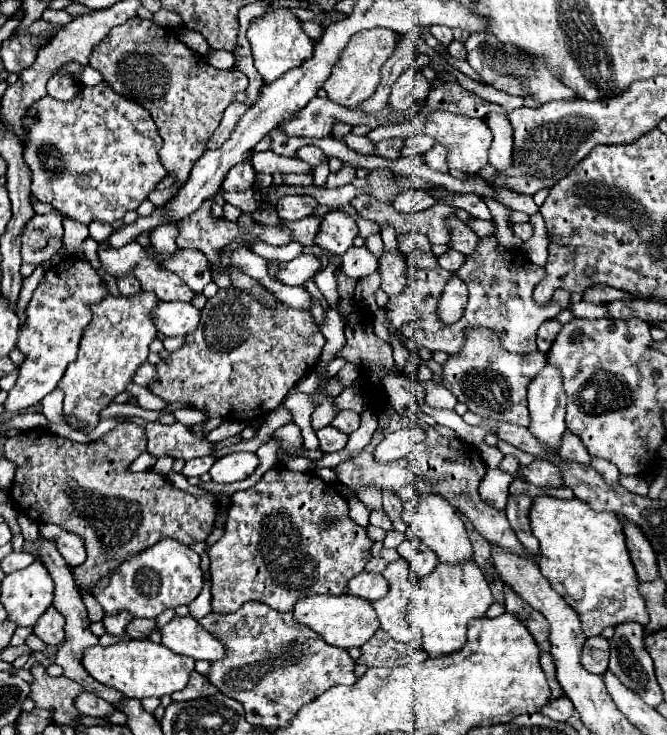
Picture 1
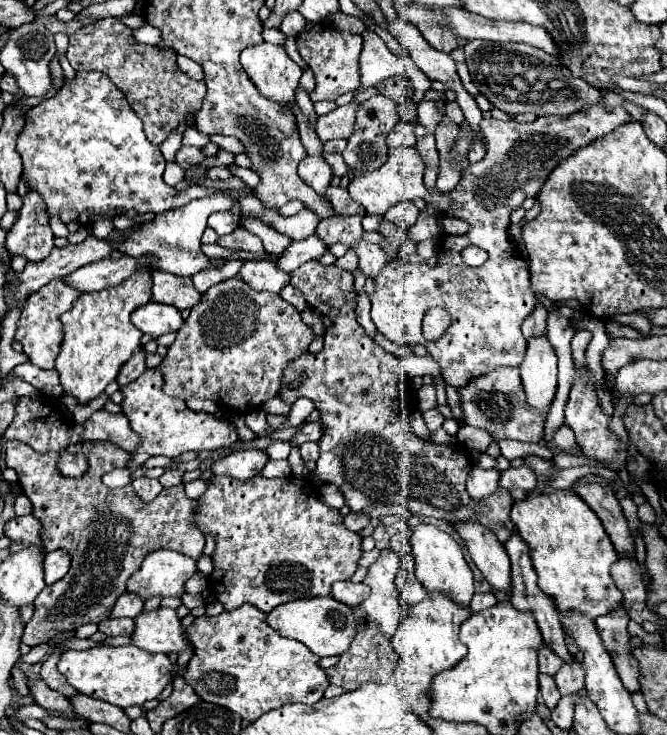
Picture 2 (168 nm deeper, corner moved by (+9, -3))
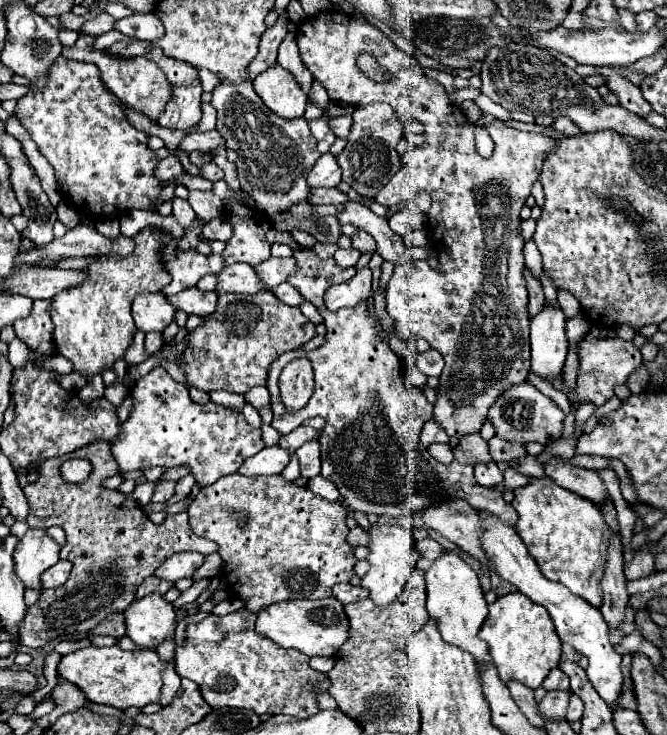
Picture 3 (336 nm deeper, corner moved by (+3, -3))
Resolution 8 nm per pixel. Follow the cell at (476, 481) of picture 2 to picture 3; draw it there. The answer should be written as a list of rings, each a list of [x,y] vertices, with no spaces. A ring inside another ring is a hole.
[[[489,461],[489,463],[481,463],[475,467],[475,479],[483,487],[493,487],[503,481],[503,473],[495,461]]]

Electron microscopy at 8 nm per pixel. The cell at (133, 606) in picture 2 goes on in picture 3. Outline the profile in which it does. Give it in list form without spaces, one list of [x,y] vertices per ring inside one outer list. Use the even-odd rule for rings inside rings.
[[[149,575],[139,587],[137,587],[137,593],[135,593],[135,597],[137,599],[141,599],[141,597],[145,597],[145,595],[149,595],[149,593],[153,593],[157,587],[159,587],[159,583],[161,583],[161,579],[159,577],[155,577],[155,575]]]

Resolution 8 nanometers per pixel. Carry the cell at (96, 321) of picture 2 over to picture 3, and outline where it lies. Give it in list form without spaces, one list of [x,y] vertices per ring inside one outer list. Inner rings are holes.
[[[145,227],[133,237],[135,249],[127,257],[97,255],[93,263],[83,267],[83,283],[61,291],[51,299],[51,319],[55,325],[53,339],[59,353],[67,357],[75,371],[93,377],[111,369],[115,359],[121,359],[137,331],[131,317],[131,303],[139,293],[157,293],[171,283],[171,275],[163,265],[163,247],[171,239],[169,229]]]

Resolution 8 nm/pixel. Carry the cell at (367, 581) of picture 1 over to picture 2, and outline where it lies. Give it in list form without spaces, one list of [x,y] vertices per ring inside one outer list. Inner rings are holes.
[[[337,581],[333,583],[333,593],[331,593],[337,601],[349,605],[349,607],[357,607],[363,603],[365,597],[369,597],[369,587],[365,583],[351,583],[351,581]]]

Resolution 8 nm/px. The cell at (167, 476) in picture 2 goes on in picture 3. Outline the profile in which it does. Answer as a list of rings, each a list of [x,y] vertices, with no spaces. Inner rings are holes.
[[[161,481],[155,485],[155,493],[151,497],[151,503],[167,503],[175,493],[175,483],[173,481]]]

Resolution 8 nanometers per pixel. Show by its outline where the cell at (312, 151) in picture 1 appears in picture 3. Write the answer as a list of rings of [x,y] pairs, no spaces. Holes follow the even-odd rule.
[[[331,153],[319,157],[315,167],[307,175],[309,187],[335,187],[341,183],[341,167]]]

